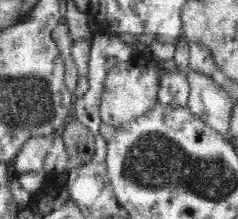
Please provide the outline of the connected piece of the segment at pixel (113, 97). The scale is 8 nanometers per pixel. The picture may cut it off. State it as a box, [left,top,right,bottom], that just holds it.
[99,49,184,130]

